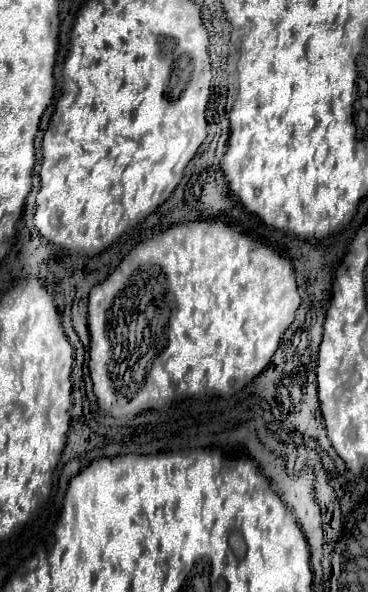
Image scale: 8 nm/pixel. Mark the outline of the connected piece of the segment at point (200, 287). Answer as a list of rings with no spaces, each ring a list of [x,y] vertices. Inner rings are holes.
[[[203,220],[203,222],[181,222],[165,230],[163,234],[141,242],[117,268],[113,274],[107,276],[99,286],[95,286],[89,294],[89,316],[87,316],[87,328],[91,338],[91,380],[95,388],[95,396],[99,400],[99,410],[105,414],[111,414],[115,418],[125,416],[137,416],[147,410],[165,410],[173,402],[179,402],[183,398],[193,396],[225,396],[239,392],[245,384],[249,384],[253,378],[257,378],[267,366],[275,350],[279,348],[281,336],[285,328],[293,322],[297,304],[301,304],[295,274],[291,262],[275,252],[273,248],[265,246],[259,240],[251,240],[249,236],[237,232],[233,226],[215,222],[215,220]]]

